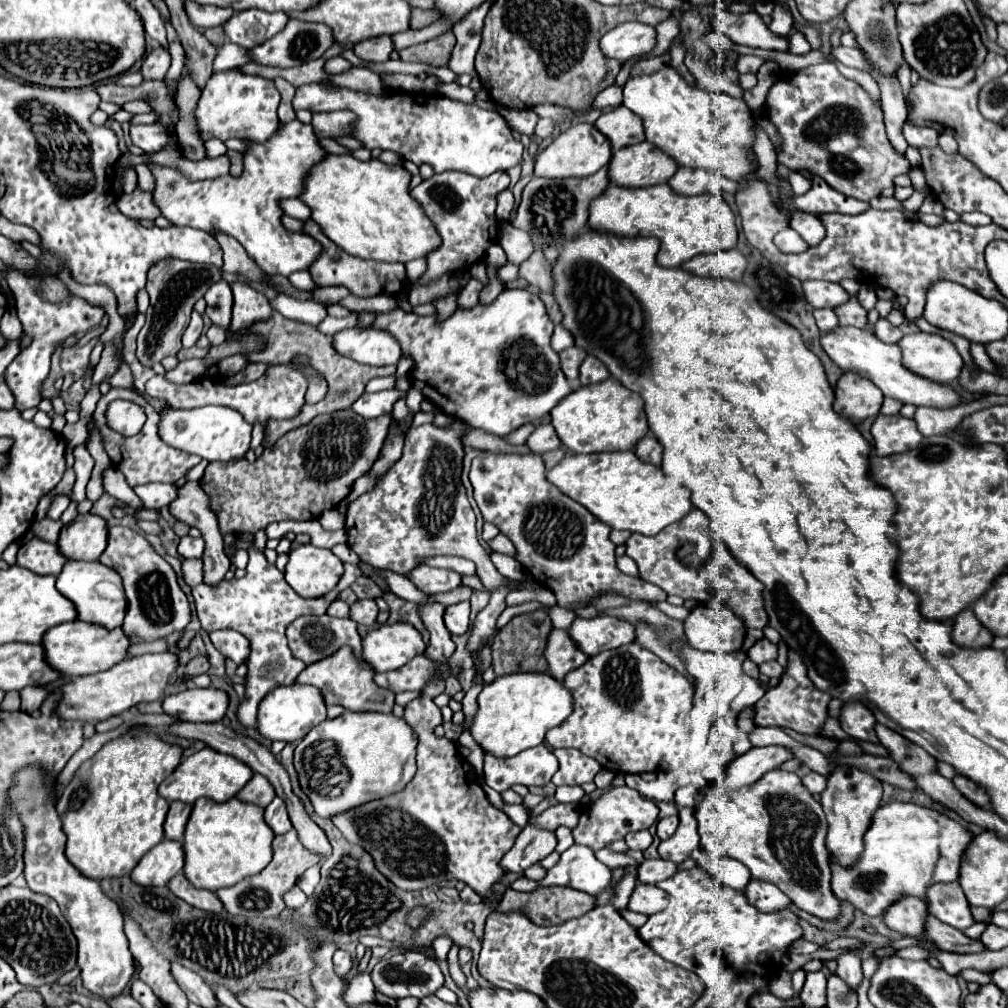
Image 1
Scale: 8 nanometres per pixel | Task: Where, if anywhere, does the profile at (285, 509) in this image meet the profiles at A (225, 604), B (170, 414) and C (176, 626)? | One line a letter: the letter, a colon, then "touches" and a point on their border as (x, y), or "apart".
A: touches (245, 531)
B: touches (227, 460)
C: apart

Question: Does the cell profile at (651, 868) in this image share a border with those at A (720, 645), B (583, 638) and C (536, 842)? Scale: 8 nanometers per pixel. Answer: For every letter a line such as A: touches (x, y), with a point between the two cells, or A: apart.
A: apart
B: apart
C: apart

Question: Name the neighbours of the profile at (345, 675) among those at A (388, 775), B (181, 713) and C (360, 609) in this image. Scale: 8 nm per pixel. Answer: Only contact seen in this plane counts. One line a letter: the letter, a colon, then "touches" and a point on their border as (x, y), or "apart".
A: touches (367, 711)
B: apart
C: apart

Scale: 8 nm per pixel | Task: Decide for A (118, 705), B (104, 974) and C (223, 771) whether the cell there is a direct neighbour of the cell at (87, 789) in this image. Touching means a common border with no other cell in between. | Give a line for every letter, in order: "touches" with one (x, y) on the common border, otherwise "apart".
A: apart
B: touches (64, 848)
C: touches (163, 780)

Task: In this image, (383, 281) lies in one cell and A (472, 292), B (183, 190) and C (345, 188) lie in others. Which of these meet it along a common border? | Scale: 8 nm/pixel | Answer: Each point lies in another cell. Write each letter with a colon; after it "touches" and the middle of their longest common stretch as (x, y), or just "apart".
A: apart
B: touches (320, 244)
C: touches (348, 252)

